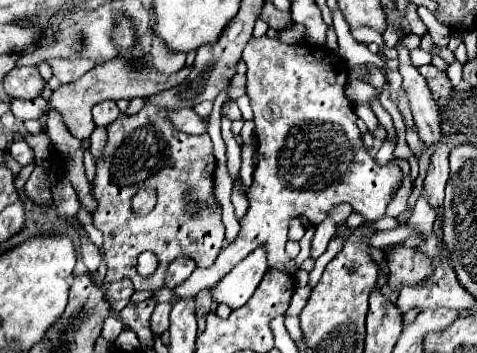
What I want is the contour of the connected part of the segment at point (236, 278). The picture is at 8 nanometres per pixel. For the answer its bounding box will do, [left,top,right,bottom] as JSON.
[212,245,268,309]

